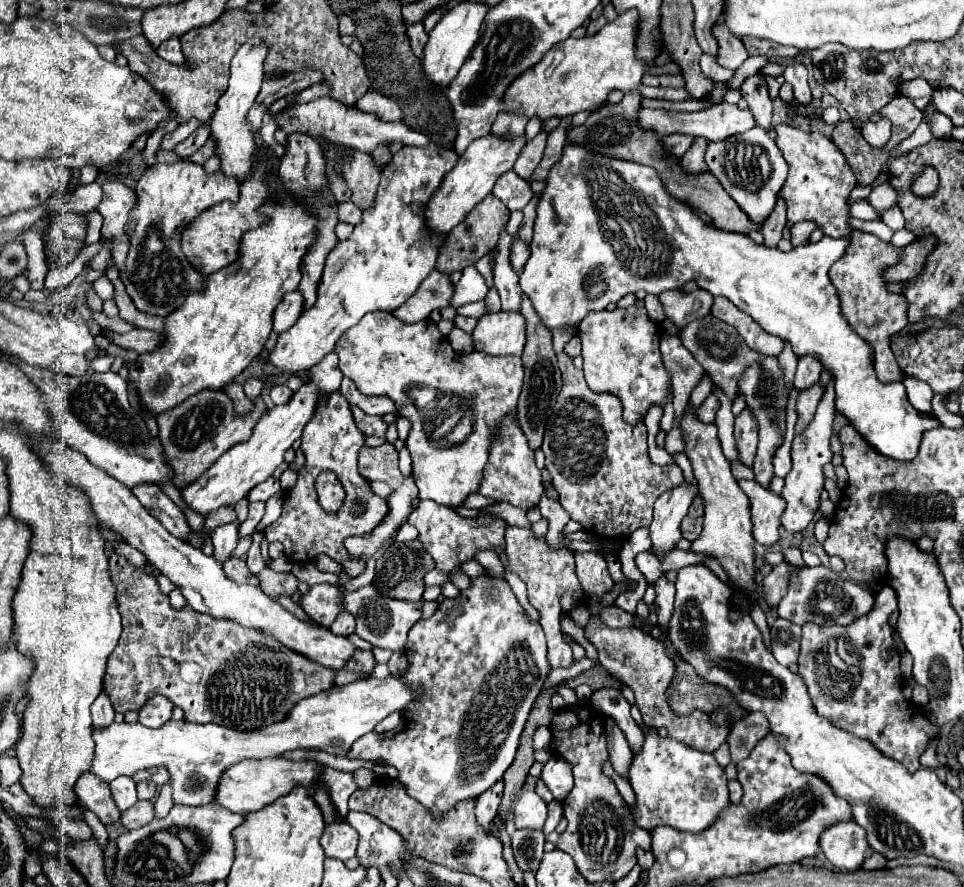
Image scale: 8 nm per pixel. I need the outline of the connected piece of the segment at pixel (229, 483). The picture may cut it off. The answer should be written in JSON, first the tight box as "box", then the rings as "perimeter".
{"box":[181,351,343,517],"perimeter":[[[333,351],[325,359],[321,359],[317,365],[313,365],[309,369],[309,381],[303,383],[297,393],[293,393],[289,403],[267,411],[253,427],[253,433],[247,441],[233,445],[227,453],[223,453],[223,457],[217,459],[217,463],[201,479],[197,479],[193,485],[183,489],[181,493],[183,493],[183,499],[187,501],[187,505],[205,517],[209,511],[219,509],[221,505],[235,505],[255,485],[269,479],[271,473],[283,463],[285,451],[293,445],[295,439],[301,437],[305,425],[311,421],[311,417],[317,409],[317,403],[321,401],[321,397],[327,397],[327,395],[339,391],[343,375],[337,367],[337,361],[339,361],[337,353]]]}

